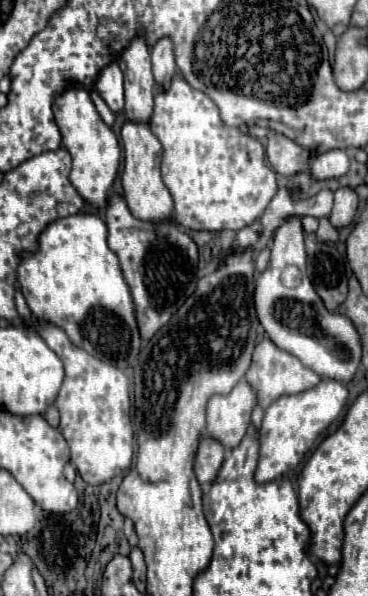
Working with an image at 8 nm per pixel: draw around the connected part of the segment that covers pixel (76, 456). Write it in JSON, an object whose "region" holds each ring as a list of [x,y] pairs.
{"region":[[[41,324],[41,338],[65,364],[65,382],[55,400],[61,414],[61,434],[71,450],[71,464],[87,484],[103,484],[123,474],[133,460],[133,428],[131,428],[131,398],[127,376],[83,348],[71,344],[65,332],[51,324]]]}

